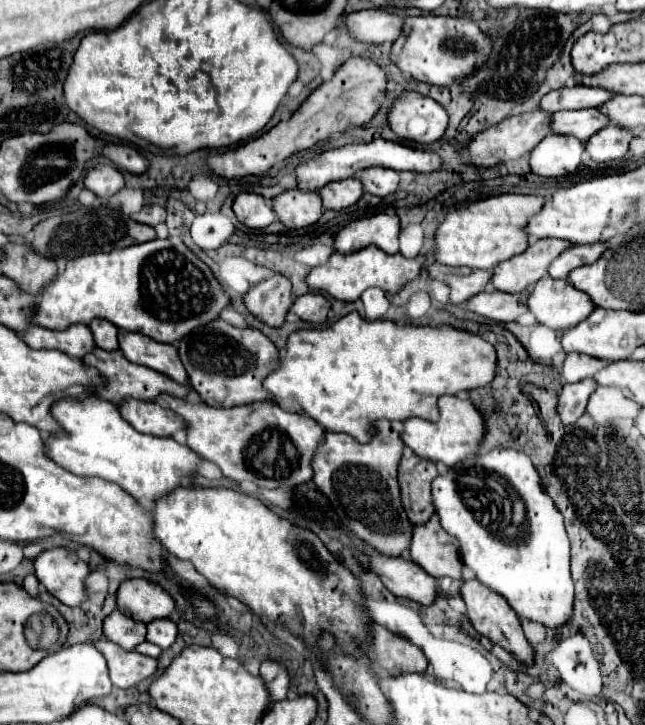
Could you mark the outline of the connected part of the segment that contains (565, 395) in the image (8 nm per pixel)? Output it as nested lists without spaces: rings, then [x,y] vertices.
[[[580,380],[576,384],[564,384],[560,398],[558,398],[558,416],[564,424],[574,424],[584,412],[590,394],[596,390],[594,380]]]

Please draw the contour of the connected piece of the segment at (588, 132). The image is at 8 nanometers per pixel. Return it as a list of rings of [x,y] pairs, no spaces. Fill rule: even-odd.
[[[596,108],[556,112],[550,118],[550,130],[554,134],[576,136],[582,142],[586,142],[592,134],[596,134],[596,130],[604,128],[604,124],[608,124],[608,118],[604,118]]]

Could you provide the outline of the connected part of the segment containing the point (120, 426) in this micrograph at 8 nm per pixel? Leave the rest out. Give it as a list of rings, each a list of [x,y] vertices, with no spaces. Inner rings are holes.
[[[96,396],[94,398],[86,398],[86,400],[64,398],[64,400],[60,400],[60,402],[56,402],[52,406],[52,416],[68,432],[68,434],[58,434],[58,436],[46,436],[44,438],[46,454],[54,462],[58,462],[60,466],[64,466],[66,470],[70,470],[76,476],[84,476],[84,478],[98,476],[102,480],[114,482],[114,484],[122,486],[128,494],[138,498],[138,500],[158,502],[162,496],[166,496],[170,492],[174,492],[176,488],[180,488],[182,486],[182,478],[190,480],[198,472],[200,456],[196,452],[192,452],[188,446],[178,444],[174,438],[158,438],[158,436],[136,432],[120,416],[120,412],[114,408],[114,404],[110,404],[108,400],[102,400],[102,398],[96,398]]]

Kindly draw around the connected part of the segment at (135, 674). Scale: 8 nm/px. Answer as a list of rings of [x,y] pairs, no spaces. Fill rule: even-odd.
[[[96,640],[92,644],[106,658],[108,670],[110,670],[110,680],[118,688],[132,688],[156,672],[156,666],[158,666],[156,658],[148,658],[134,650],[130,650],[130,652],[122,650],[120,646],[116,646],[110,640]]]

